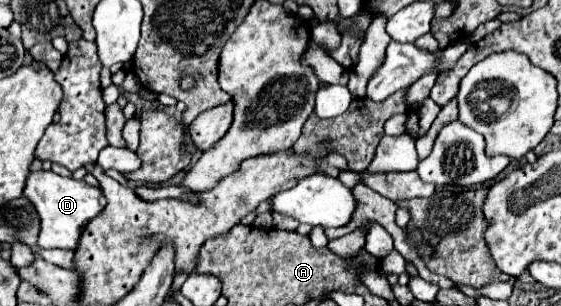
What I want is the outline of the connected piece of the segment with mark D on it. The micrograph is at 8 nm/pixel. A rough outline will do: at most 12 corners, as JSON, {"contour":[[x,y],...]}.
{"contour":[[29,172],[23,196],[41,220],[39,248],[77,248],[107,204],[99,188]]}

